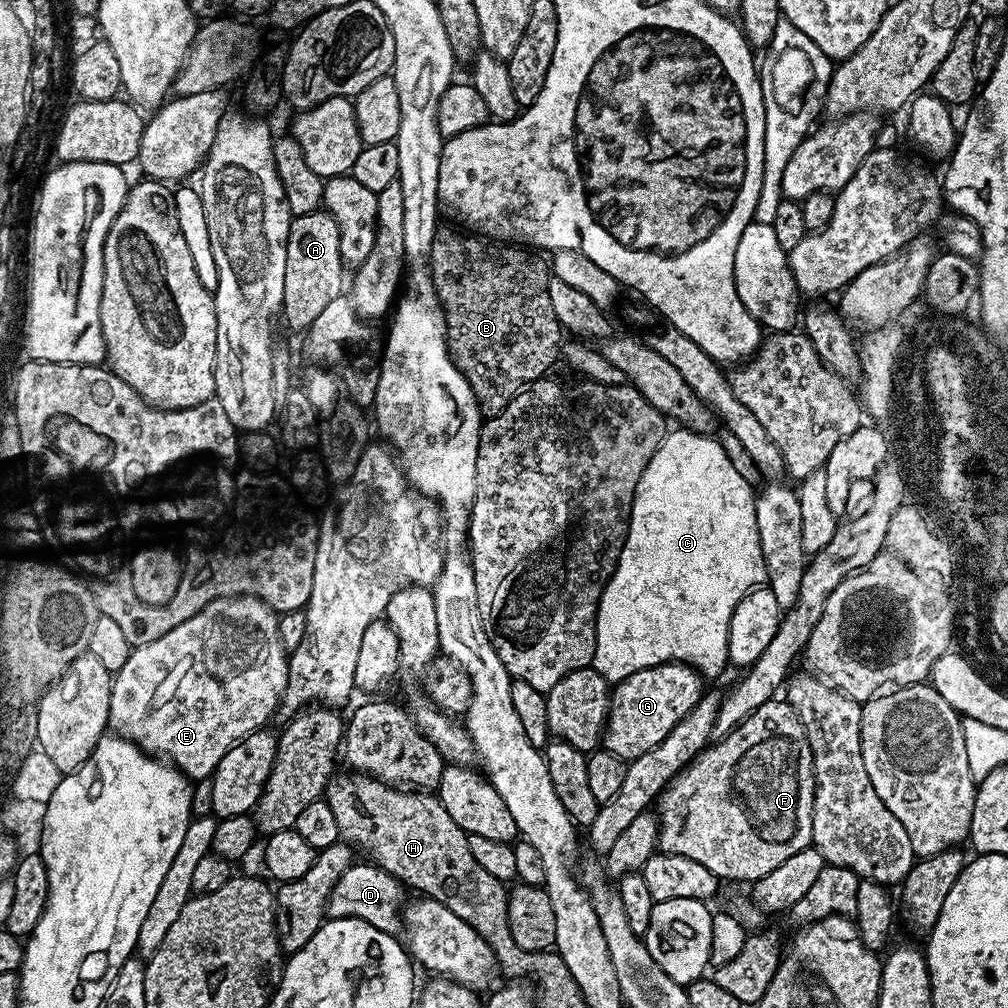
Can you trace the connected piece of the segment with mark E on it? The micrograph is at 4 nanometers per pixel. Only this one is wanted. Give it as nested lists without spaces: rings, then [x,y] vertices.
[[[227,596],[210,602],[194,618],[186,618],[182,626],[174,626],[170,634],[162,634],[162,638],[154,638],[154,642],[137,644],[133,647],[130,658],[126,658],[126,666],[115,673],[112,681],[112,693],[110,694],[110,714],[108,715],[108,728],[115,735],[122,736],[131,744],[139,746],[140,751],[149,756],[163,758],[174,768],[179,768],[189,780],[197,782],[211,777],[212,772],[222,762],[222,758],[235,744],[243,742],[251,732],[261,731],[264,724],[272,714],[281,707],[286,678],[288,677],[289,653],[282,646],[280,637],[280,616],[266,602],[262,602],[253,596]]]

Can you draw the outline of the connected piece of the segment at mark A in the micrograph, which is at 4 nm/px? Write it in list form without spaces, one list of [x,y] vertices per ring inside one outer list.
[[[323,210],[310,214],[292,217],[290,234],[286,238],[286,282],[282,286],[282,320],[289,324],[294,331],[303,333],[318,318],[321,310],[334,299],[338,298],[346,288],[346,269],[340,257],[340,231],[334,218]]]

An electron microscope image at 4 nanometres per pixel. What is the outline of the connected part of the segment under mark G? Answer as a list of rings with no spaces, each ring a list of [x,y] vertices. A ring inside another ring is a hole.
[[[673,662],[638,670],[619,681],[610,692],[603,747],[626,761],[646,754],[646,750],[654,750],[654,746],[658,746],[658,742],[662,742],[662,738],[666,738],[666,734],[670,734],[670,730],[696,708],[706,688],[700,679],[702,676],[697,669]]]

